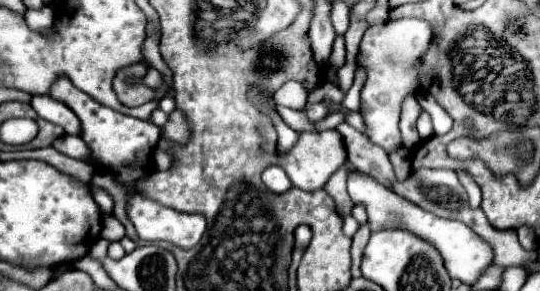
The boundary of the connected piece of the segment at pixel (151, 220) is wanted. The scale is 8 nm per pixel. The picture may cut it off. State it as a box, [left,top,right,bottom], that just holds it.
[128,194,206,248]

